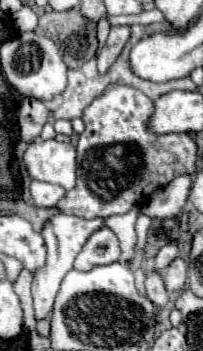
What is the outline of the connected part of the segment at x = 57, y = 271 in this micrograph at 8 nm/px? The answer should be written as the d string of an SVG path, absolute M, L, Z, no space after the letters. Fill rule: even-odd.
M55 214L45 222L45 226L41 230L41 236L45 238L45 244L47 244L47 264L41 270L35 272L33 286L31 286L35 320L45 320L45 318L51 316L53 300L55 300L55 294L59 290L59 284L61 284L63 276L73 268L73 260L79 254L79 250L83 248L83 244L87 242L87 238L95 230L99 230L103 224L105 224L105 220L101 220L101 218L85 220L85 218L77 218L77 216L69 216L69 214Z

